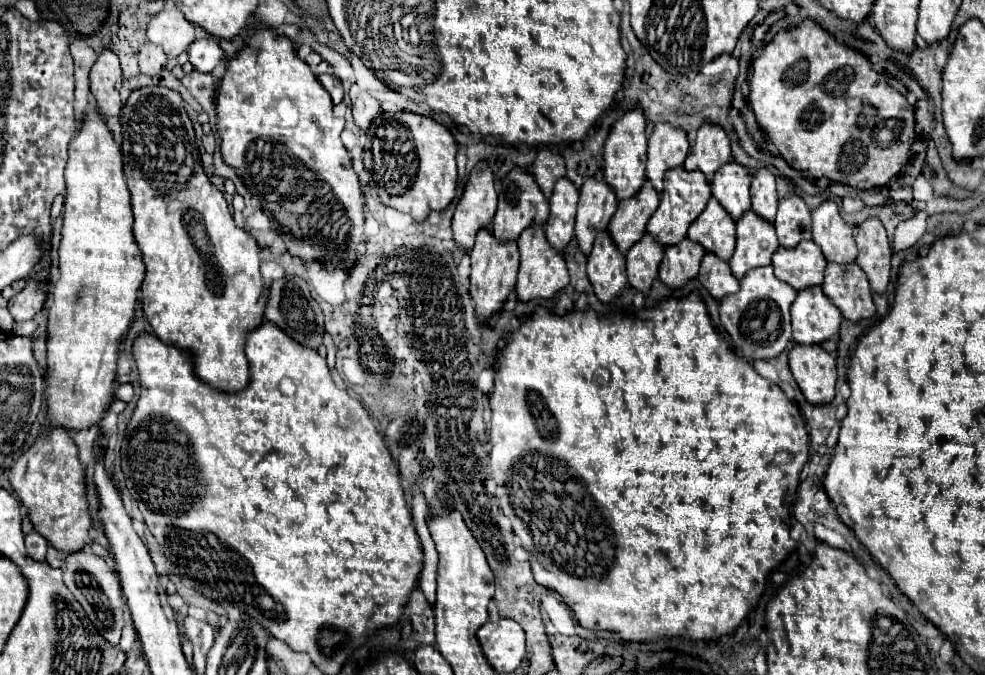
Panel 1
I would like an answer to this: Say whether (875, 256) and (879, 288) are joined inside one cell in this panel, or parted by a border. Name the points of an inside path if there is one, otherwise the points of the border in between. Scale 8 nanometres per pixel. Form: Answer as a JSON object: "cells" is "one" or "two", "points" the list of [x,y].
{"cells":"one","points":[[868,269]]}

